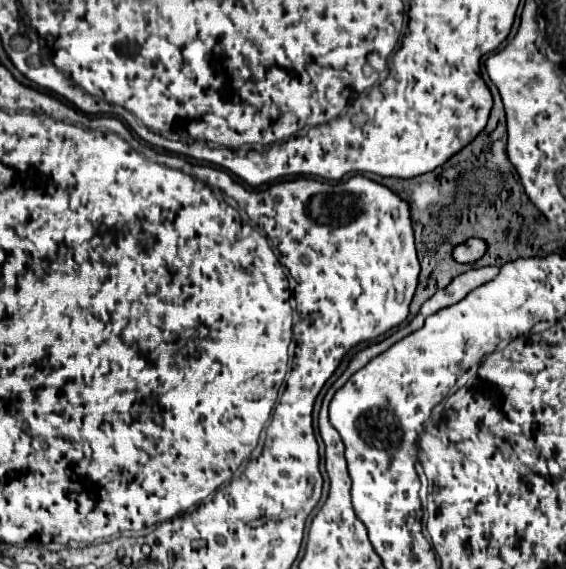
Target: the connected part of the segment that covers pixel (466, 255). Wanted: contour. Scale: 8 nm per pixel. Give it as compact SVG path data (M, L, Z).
M468 239L466 243L458 245L452 255L454 255L456 261L460 261L460 263L474 263L474 261L478 261L480 257L484 257L486 249L488 249L488 247L484 245L484 241L480 241L480 239Z

